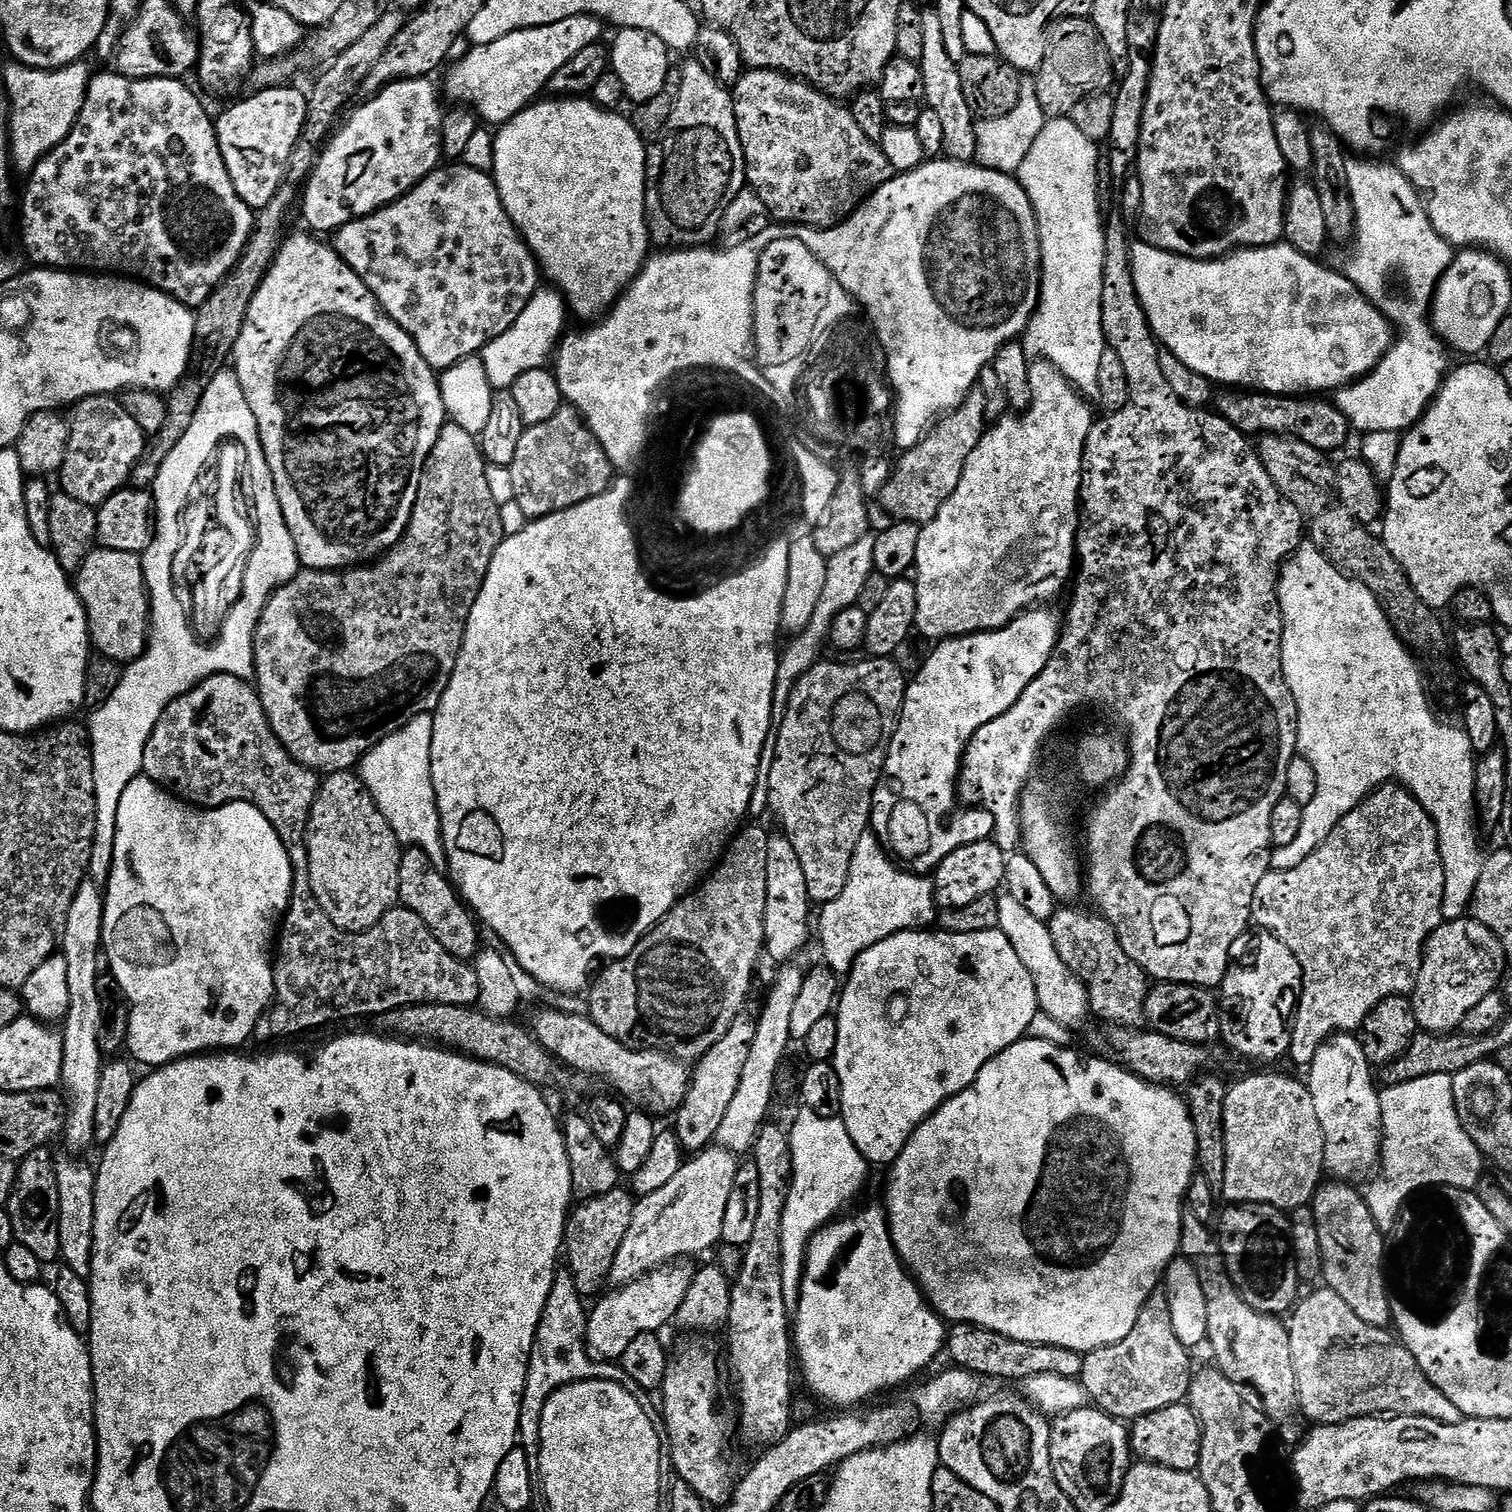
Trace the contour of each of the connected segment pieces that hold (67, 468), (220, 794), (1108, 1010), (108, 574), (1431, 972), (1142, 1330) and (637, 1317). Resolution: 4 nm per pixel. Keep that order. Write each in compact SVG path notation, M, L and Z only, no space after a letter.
M111 395L87 396L84 400L71 405L66 412L68 437L64 450L64 461L58 473L59 491L63 495L74 498L89 506L99 506L106 502L115 492L120 491L129 483L133 468L141 462L144 455L146 436L130 414L126 414L123 403Z
M223 675L201 680L189 692L172 700L158 718L144 747L143 775L150 777L173 796L197 807L220 808L234 801L246 801L255 805L273 824L279 823L283 814L290 818L298 811L306 814L319 792L319 777L293 760L265 728L260 697L251 683Z
M1096 914L1068 916L1064 920L1064 928L1053 927L1050 935L1062 962L1082 985L1093 1017L1096 1015L1098 1019L1105 1020L1108 1026L1130 1026L1141 1017L1146 995L1144 971L1122 950L1107 920Z
M97 547L89 551L88 555L80 561L74 573L74 587L80 599L85 618L87 620L88 638L93 649L96 648L108 660L124 660L131 662L137 660L145 650L150 637L148 622L148 596L146 593L146 572L143 565L138 562L139 557L134 552L119 552L109 548Z
M1467 918L1468 920L1452 920L1447 922L1441 922L1428 937L1423 949L1422 959L1419 961L1418 967L1414 972L1414 987L1410 992L1410 1011L1412 1013L1412 1019L1416 1021L1417 1029L1423 1030L1428 1034L1452 1034L1460 1028L1462 1018L1466 1018L1466 1014L1470 1014L1470 1010L1474 1006L1478 1006L1478 1002L1482 1002L1482 998L1493 995L1493 992L1498 986L1498 972L1496 976L1496 959L1499 961L1502 956L1502 949L1500 941L1488 928L1482 926L1476 921L1475 918Z
M1146 1306L1138 1314L1138 1322L1134 1322L1134 1330L1122 1338L1122 1342L1114 1342L1109 1348L1100 1348L1084 1356L1082 1385L1089 1401L1100 1411L1121 1422L1131 1422L1146 1414L1154 1414L1154 1410L1166 1410L1166 1406L1183 1404L1188 1398L1188 1387L1194 1375L1188 1369L1189 1349L1175 1336L1165 1309Z
M684 1262L666 1264L662 1268L656 1268L653 1272L647 1272L644 1276L639 1276L637 1280L631 1280L629 1284L617 1287L612 1290L616 1292L610 1293L609 1296L601 1295L595 1301L595 1303L597 1302L596 1309L593 1312L591 1309L587 1313L588 1325L584 1335L587 1351L601 1361L616 1362L619 1361L621 1354L626 1350L626 1346L630 1346L630 1342L634 1338L638 1338L647 1332L659 1333L660 1328L666 1327L667 1324L671 1325L678 1314L678 1306L682 1306L682 1298L686 1298L686 1290L690 1290L693 1269L691 1267L687 1268L686 1265L687 1263Z

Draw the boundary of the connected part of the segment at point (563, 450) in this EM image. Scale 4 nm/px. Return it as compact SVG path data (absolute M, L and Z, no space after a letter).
M568 406L561 407L554 418L525 427L521 431L513 451L513 460L506 473L512 479L512 492L516 495L513 496L514 503L522 508L522 514L526 514L529 521L541 520L544 516L561 512L570 506L578 506L602 494L614 483L614 469L607 454L580 416Z

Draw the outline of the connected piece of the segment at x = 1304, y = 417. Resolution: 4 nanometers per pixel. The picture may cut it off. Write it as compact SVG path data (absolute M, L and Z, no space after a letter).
M1224 390L1220 397L1215 397L1215 411L1219 413L1233 429L1241 433L1271 434L1285 438L1295 438L1310 445L1321 454L1332 454L1348 440L1350 425L1339 409L1324 398L1285 398L1266 396L1263 392L1251 390Z

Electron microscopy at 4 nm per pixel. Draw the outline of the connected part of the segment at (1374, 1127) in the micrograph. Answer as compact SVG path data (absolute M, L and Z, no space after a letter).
M1340 1034L1325 1040L1314 1054L1312 1063L1306 1068L1306 1087L1324 1139L1324 1166L1329 1173L1332 1171L1336 1175L1333 1177L1344 1182L1351 1181L1351 1176L1356 1176L1359 1172L1370 1171L1378 1164L1381 1153L1380 1092L1372 1085L1371 1071L1373 1069L1364 1057L1359 1039L1352 1034Z

